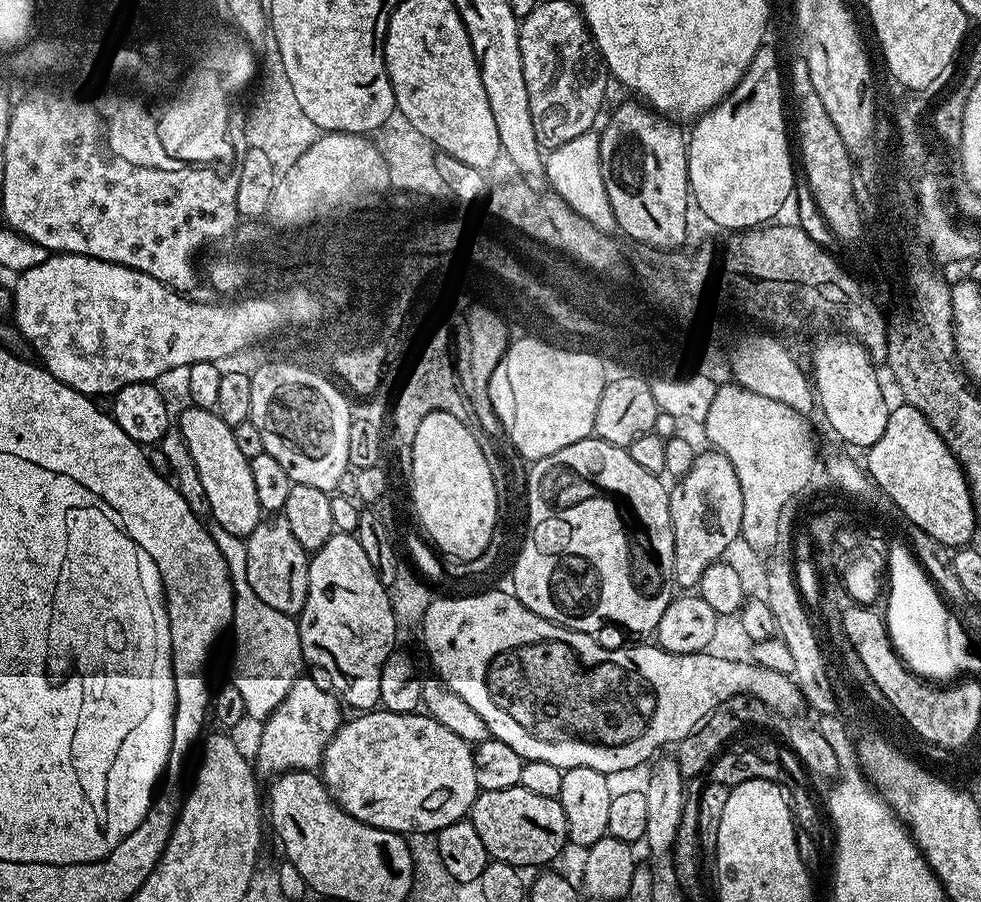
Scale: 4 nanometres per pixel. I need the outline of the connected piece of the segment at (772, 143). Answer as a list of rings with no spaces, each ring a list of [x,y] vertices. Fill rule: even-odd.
[[[761,46],[758,54],[754,54],[754,58],[750,62],[750,66],[746,70],[746,74],[738,82],[738,86],[734,86],[734,90],[729,96],[723,100],[721,104],[716,104],[709,112],[704,113],[691,125],[688,141],[688,187],[690,189],[691,199],[698,207],[704,211],[704,216],[712,224],[717,224],[720,228],[728,228],[727,230],[745,230],[758,229],[761,225],[767,225],[769,222],[775,221],[776,216],[780,212],[780,207],[788,200],[788,195],[792,192],[792,160],[794,164],[794,156],[788,153],[788,140],[790,144],[790,128],[784,125],[784,96],[786,100],[786,88],[780,85],[780,60],[776,57],[776,52],[769,46]]]

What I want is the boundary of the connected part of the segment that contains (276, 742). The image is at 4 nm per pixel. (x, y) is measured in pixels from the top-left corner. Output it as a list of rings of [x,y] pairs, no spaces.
[[[307,675],[296,677],[290,686],[290,694],[286,694],[286,698],[282,698],[282,702],[269,714],[268,719],[263,721],[262,742],[258,745],[254,759],[255,771],[261,777],[272,778],[286,772],[319,769],[326,746],[342,723],[341,701],[311,675]]]

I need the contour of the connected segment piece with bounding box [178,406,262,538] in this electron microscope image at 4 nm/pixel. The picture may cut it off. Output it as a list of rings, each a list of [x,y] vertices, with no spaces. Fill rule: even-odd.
[[[188,406],[180,416],[178,431],[190,450],[190,458],[194,458],[194,466],[198,466],[198,478],[202,478],[202,490],[206,490],[206,502],[210,502],[210,516],[215,527],[226,530],[235,536],[247,538],[256,526],[262,521],[262,509],[258,502],[258,494],[254,490],[254,474],[250,474],[250,460],[246,454],[238,450],[234,443],[234,434],[231,426],[222,422],[222,418],[215,411]]]

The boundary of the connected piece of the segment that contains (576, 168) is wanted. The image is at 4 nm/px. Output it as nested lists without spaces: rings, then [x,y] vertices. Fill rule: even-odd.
[[[593,130],[562,142],[562,146],[551,149],[544,158],[544,176],[549,180],[551,191],[563,200],[586,222],[598,230],[611,233],[616,228],[614,210],[606,194],[606,182],[602,182],[602,158],[600,157],[600,132]]]

